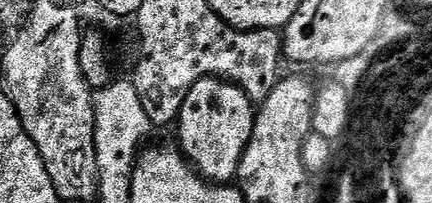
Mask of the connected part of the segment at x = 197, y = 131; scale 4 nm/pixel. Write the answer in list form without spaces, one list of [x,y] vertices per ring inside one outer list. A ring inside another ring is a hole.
[[[204,77],[189,88],[181,116],[175,122],[175,130],[181,136],[179,148],[206,181],[232,182],[236,178],[243,151],[251,139],[254,116],[254,102],[238,85],[232,81],[222,81],[219,77]]]

